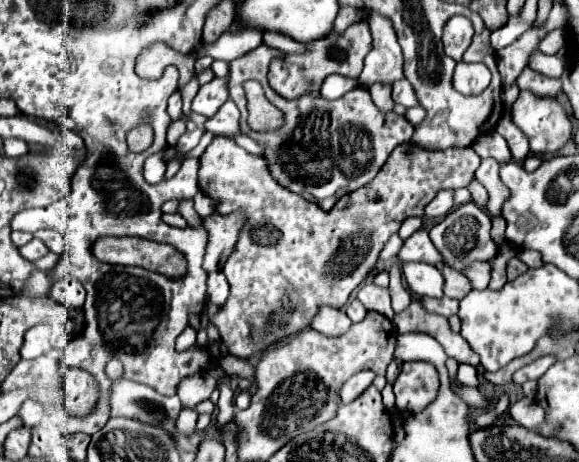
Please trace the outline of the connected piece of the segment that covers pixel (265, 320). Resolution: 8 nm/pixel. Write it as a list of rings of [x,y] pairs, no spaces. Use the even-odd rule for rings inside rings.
[[[216,135],[200,155],[200,191],[216,201],[216,213],[228,215],[234,211],[244,211],[246,215],[246,225],[238,235],[238,245],[222,267],[230,283],[230,297],[212,319],[220,331],[222,341],[228,345],[228,351],[236,357],[248,359],[250,355],[278,343],[282,337],[306,329],[320,305],[342,307],[350,293],[366,279],[366,273],[374,269],[378,253],[386,241],[398,233],[404,219],[414,215],[422,217],[424,207],[436,197],[440,189],[466,187],[474,179],[478,165],[480,157],[472,147],[428,151],[414,143],[404,143],[390,153],[386,165],[370,183],[366,183],[362,189],[356,189],[354,193],[346,193],[346,197],[340,197],[330,211],[324,211],[316,203],[310,203],[276,183],[262,157],[250,155],[230,137]],[[328,271],[342,271],[342,277],[332,277]]]

